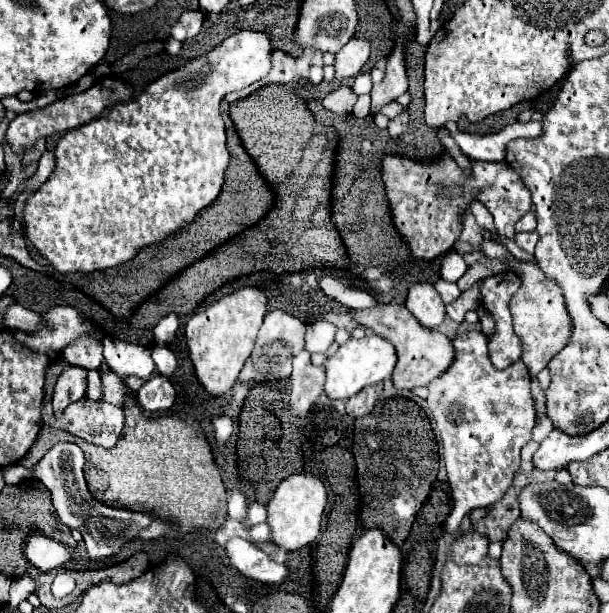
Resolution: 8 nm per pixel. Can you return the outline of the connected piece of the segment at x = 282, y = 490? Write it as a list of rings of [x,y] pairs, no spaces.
[[[308,473],[288,475],[278,485],[274,497],[268,503],[268,525],[272,529],[274,543],[288,551],[298,551],[308,547],[322,529],[322,513],[326,509],[326,503],[328,503],[328,493],[318,475],[308,475]]]

